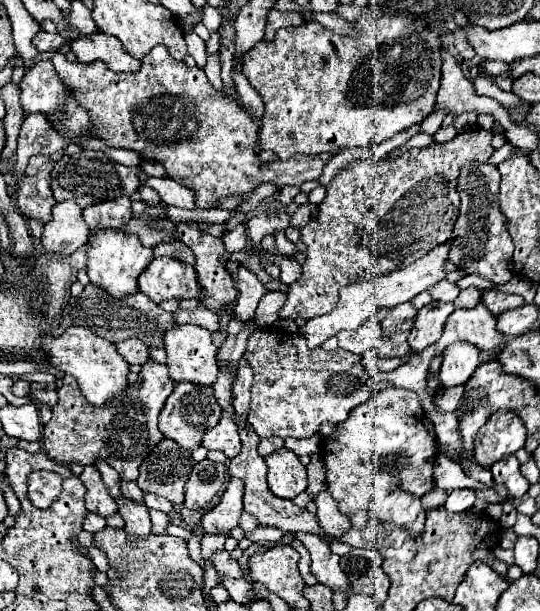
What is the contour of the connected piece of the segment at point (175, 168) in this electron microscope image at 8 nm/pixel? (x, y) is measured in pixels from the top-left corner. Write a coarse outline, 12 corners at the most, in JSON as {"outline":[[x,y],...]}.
{"outline":[[202,68],[60,80],[110,148],[140,152],[208,210],[316,180],[334,154],[262,162],[258,124]]}

